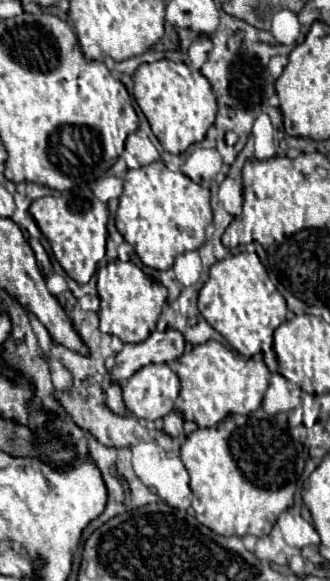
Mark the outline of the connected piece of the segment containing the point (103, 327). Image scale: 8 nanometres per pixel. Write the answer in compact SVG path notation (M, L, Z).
M110 261L98 269L98 295L100 295L100 331L116 335L122 343L140 343L154 329L156 321L166 303L164 285L148 279L148 275L138 269L132 261Z

